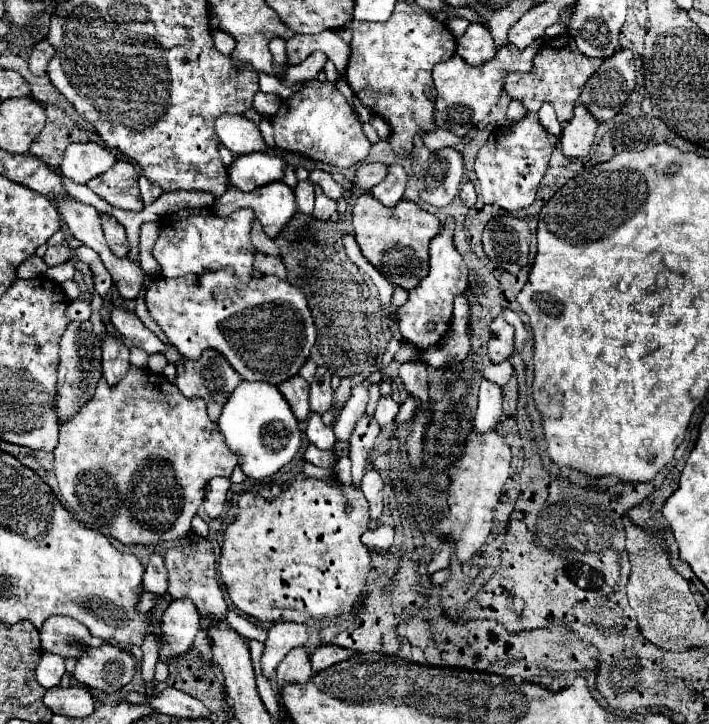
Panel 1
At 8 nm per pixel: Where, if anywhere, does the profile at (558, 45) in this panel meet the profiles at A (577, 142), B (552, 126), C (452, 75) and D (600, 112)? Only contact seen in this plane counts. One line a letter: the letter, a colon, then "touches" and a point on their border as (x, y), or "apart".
A: touches (572, 113)
B: touches (553, 109)
C: touches (523, 71)
D: touches (588, 79)

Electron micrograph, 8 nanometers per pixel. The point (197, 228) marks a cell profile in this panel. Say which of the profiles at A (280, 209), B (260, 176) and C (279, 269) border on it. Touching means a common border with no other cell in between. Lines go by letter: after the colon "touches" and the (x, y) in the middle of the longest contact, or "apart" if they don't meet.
A: touches (234, 211)
B: apart
C: touches (254, 261)

